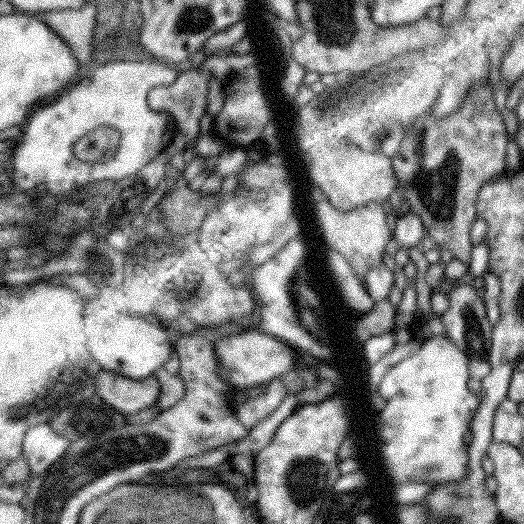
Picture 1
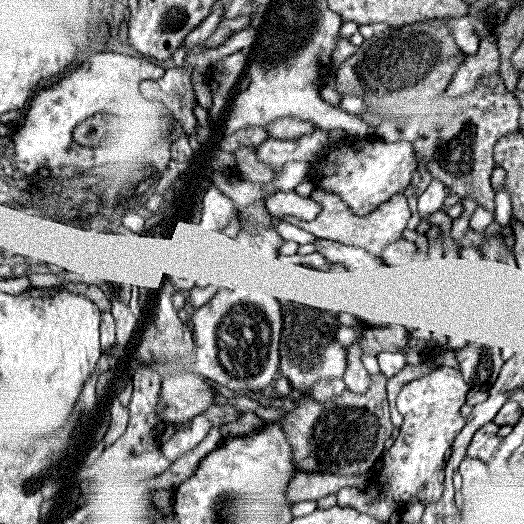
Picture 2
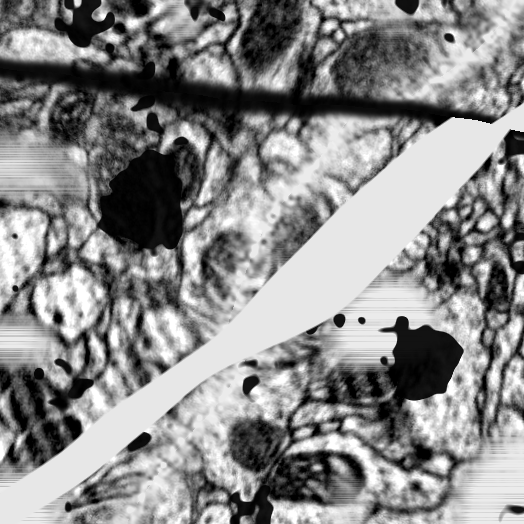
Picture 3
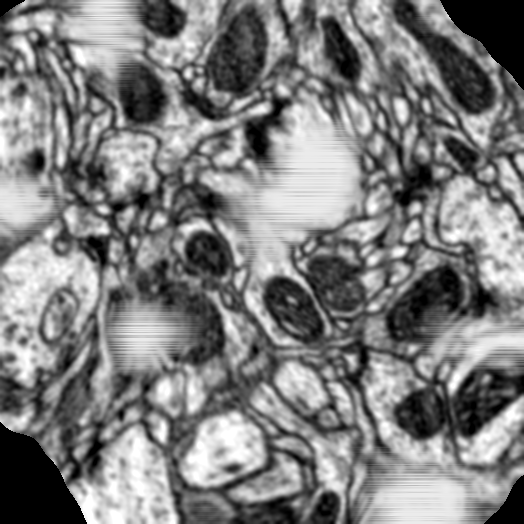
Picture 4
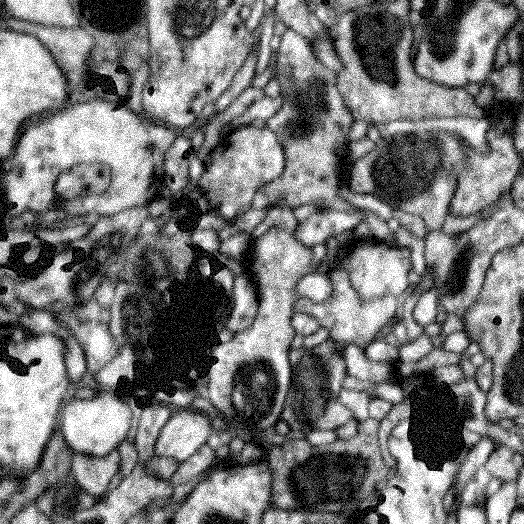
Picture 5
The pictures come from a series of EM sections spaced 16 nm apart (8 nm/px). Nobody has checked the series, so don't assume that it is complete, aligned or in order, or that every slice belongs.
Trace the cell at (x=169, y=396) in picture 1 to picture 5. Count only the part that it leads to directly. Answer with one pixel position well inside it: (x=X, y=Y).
(x=129, y=458)

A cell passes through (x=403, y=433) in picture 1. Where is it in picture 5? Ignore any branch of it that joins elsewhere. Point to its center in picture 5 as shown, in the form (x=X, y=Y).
(x=407, y=519)

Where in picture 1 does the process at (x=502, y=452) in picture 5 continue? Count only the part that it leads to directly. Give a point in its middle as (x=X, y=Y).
(x=521, y=389)

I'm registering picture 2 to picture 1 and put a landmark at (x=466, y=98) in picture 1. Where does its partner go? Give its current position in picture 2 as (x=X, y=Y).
(x=478, y=81)

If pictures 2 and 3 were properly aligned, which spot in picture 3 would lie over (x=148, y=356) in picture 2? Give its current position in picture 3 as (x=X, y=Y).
(x=130, y=285)

